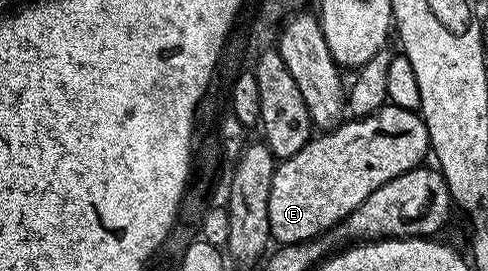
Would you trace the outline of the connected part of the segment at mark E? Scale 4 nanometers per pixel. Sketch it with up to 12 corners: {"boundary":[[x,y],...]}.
{"boundary":[[388,102],[276,165],[281,246],[317,239],[422,167],[420,111]]}

